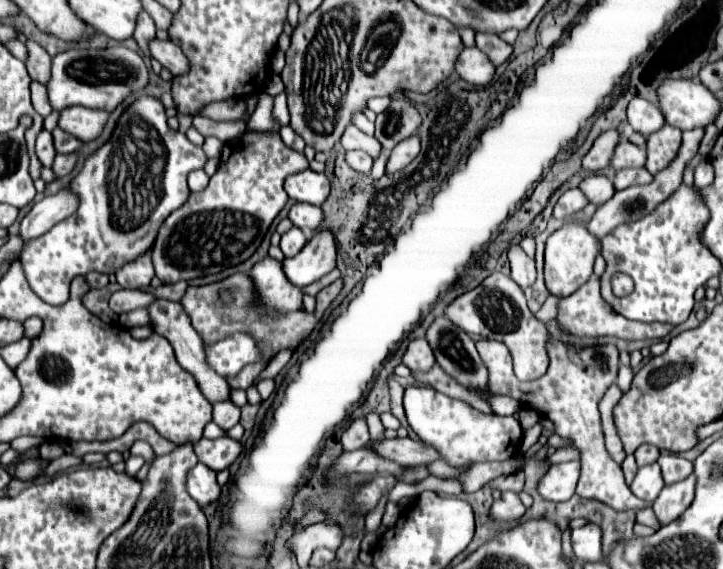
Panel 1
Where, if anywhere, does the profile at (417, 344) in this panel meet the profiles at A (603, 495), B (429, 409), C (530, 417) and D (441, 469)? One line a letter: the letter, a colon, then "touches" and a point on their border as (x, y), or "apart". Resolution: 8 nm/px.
A: touches (424, 370)
B: apart
C: apart
D: apart

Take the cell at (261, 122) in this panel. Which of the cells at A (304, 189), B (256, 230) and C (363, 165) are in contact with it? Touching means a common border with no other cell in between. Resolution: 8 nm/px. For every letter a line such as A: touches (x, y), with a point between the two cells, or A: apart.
A: apart
B: touches (262, 131)
C: apart

